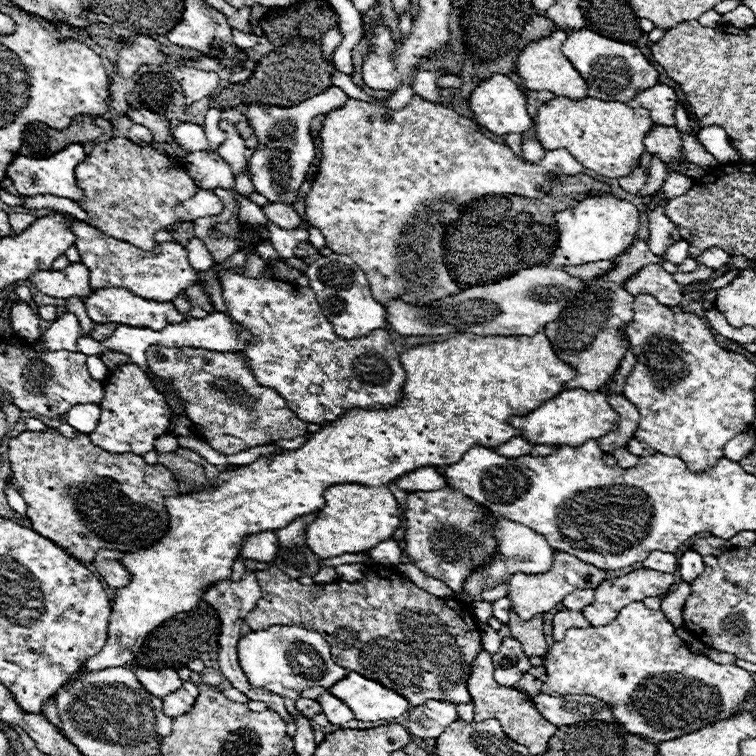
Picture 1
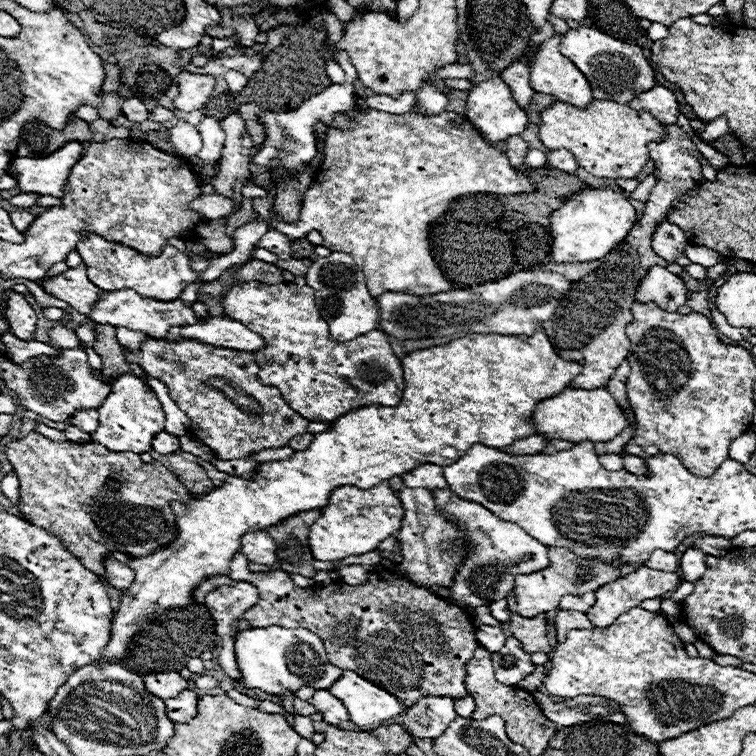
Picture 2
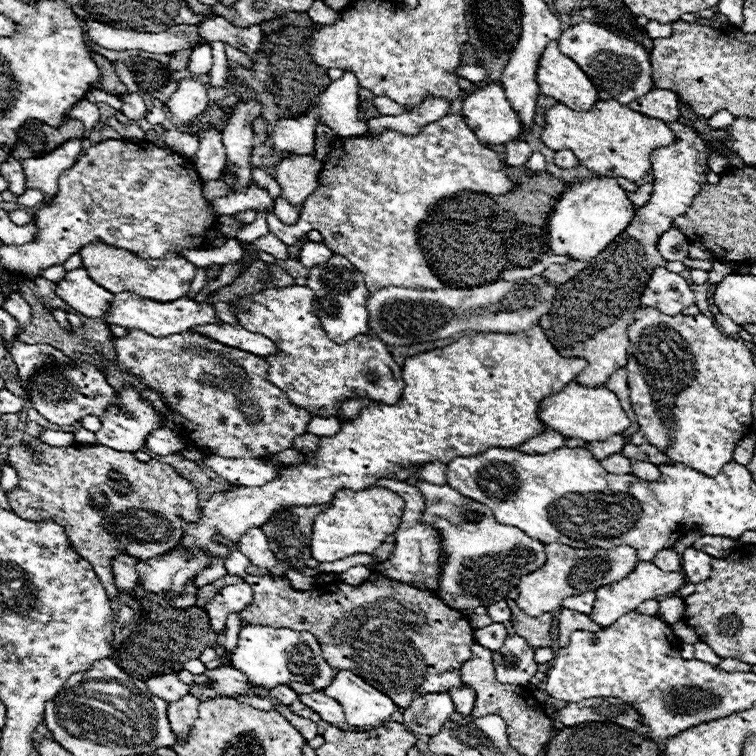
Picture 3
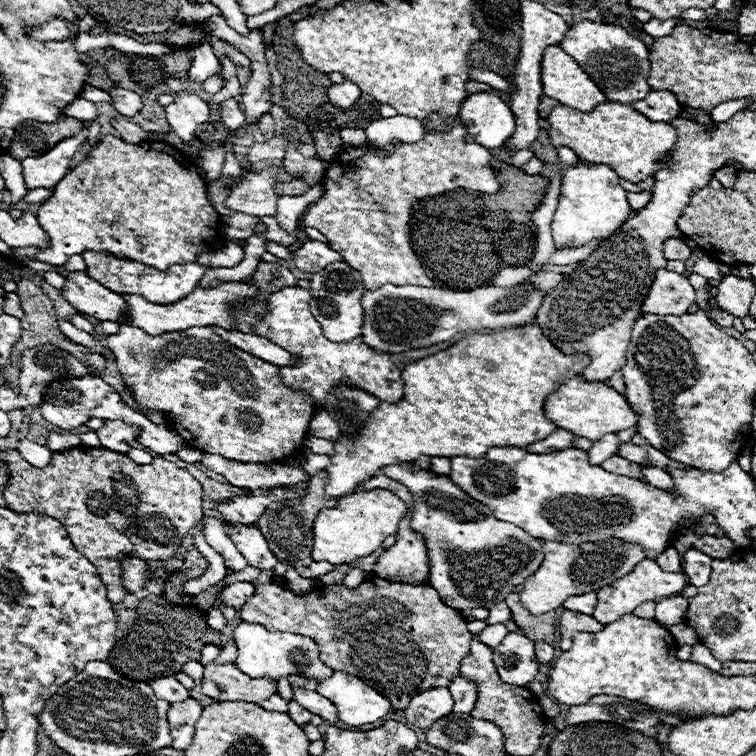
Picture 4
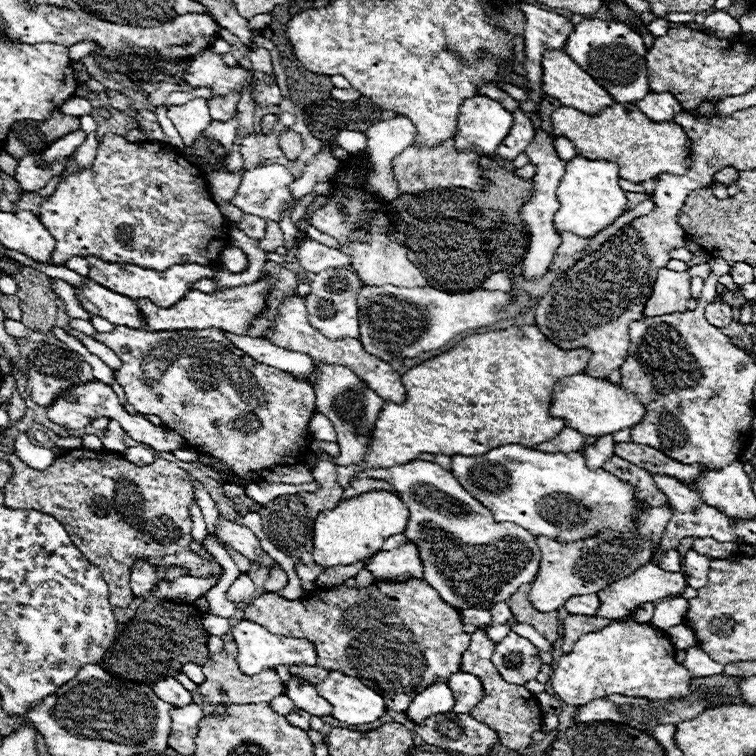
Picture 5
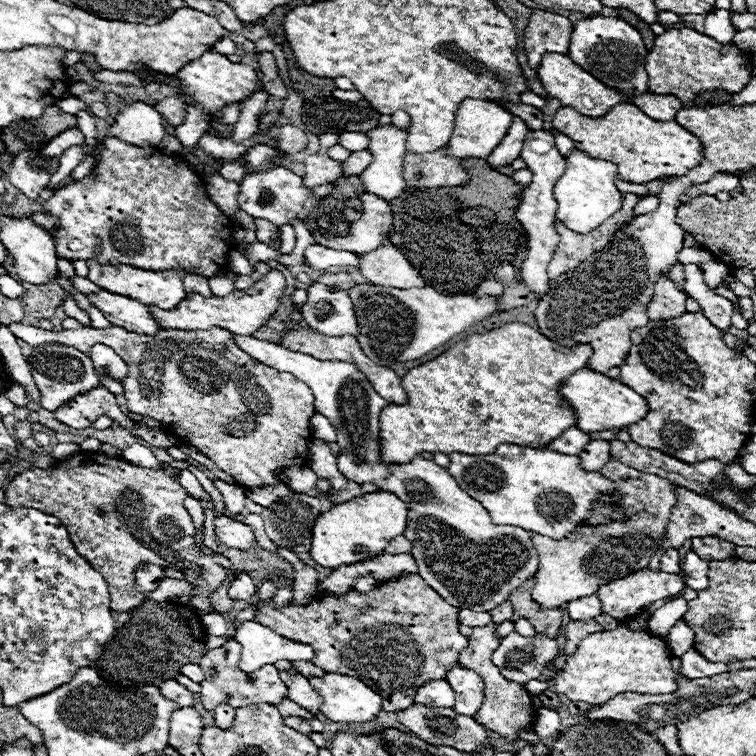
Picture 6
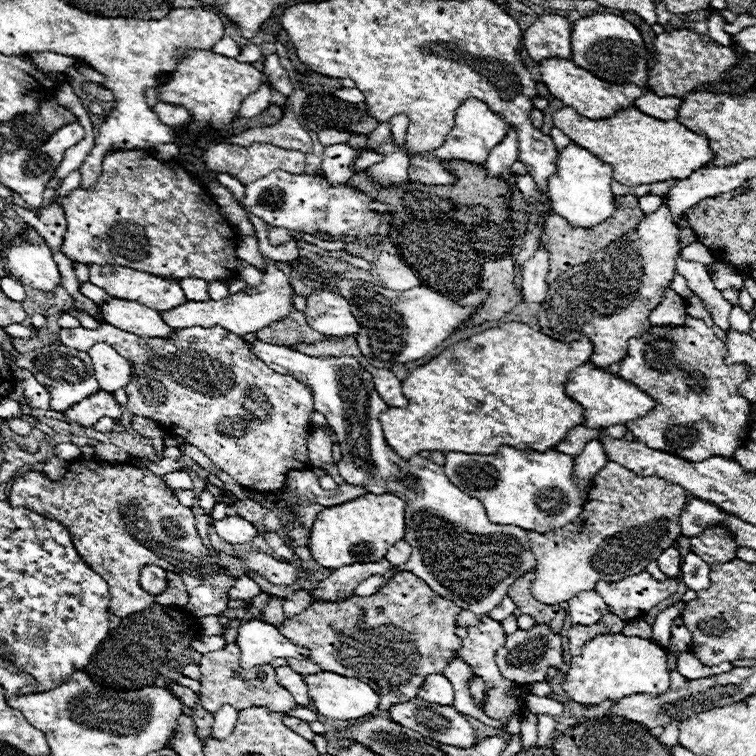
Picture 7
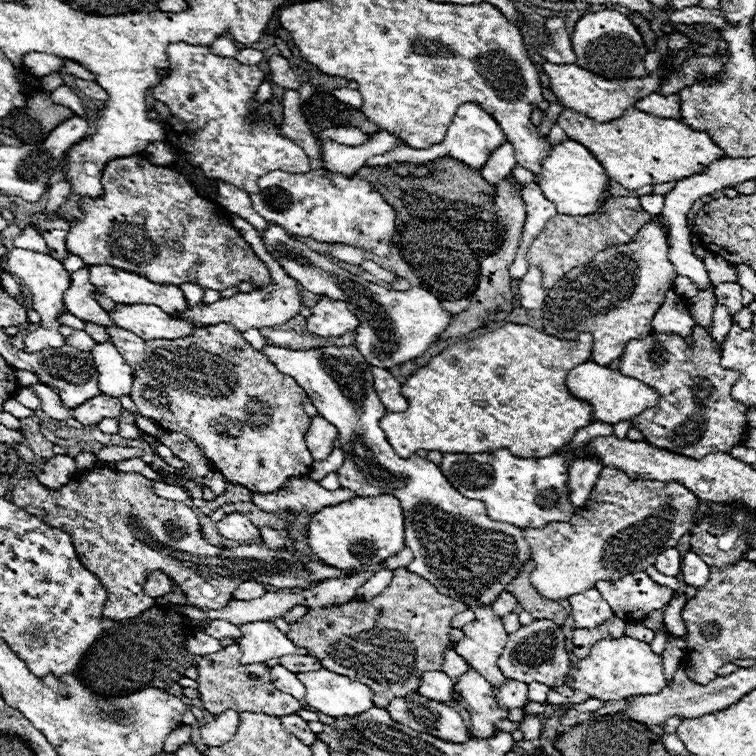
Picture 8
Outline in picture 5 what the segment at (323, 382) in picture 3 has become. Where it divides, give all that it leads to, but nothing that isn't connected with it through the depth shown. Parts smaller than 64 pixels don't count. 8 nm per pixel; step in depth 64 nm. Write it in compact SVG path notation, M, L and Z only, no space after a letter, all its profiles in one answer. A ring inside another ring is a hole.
M292 294L290 298L286 298L280 306L278 306L278 314L274 324L264 332L264 338L268 338L272 344L286 348L286 350L294 350L294 352L302 352L306 356L312 358L312 362L316 364L338 364L338 366L346 366L350 368L360 380L364 380L368 384L370 390L374 390L382 400L386 402L404 402L406 400L406 390L402 386L400 374L384 360L368 354L362 346L362 342L358 338L344 338L344 340L328 340L326 336L322 336L318 332L318 328L314 328L308 320L308 310L306 310L306 298Z

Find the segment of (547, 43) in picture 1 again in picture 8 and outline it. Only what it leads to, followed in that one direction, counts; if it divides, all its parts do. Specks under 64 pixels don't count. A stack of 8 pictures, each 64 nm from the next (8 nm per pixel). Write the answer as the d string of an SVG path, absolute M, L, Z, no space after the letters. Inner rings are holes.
M544 62L542 64L544 74L550 78L550 90L556 94L556 98L562 102L562 106L576 110L578 114L584 114L592 120L598 122L610 122L612 118L620 118L624 110L634 106L636 100L656 92L660 86L660 68L648 74L644 80L606 80L600 78L576 64L552 64Z

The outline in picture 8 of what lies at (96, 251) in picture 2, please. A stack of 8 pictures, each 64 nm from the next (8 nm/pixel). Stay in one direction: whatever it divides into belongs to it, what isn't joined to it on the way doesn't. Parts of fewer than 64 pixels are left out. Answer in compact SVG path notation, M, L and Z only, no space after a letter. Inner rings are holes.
M90 266L90 282L118 304L154 304L164 312L182 312L188 304L178 286L156 284L138 272Z

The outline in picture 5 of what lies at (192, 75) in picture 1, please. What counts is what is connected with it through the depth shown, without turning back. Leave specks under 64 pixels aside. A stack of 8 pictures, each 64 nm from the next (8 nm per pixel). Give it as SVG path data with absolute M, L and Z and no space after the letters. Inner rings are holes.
M194 98L180 106L170 106L168 118L176 126L180 138L186 146L190 146L196 140L196 136L200 132L204 132L208 128L208 124L212 122L212 118L208 114L208 104L204 98Z

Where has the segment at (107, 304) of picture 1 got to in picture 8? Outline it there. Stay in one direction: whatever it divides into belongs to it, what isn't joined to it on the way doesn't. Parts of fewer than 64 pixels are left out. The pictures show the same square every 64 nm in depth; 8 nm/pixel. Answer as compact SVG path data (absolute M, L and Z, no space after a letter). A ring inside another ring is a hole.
M262 252L262 260L270 262L270 284L268 286L262 286L260 290L252 290L252 292L238 292L238 294L234 294L230 298L222 298L222 300L212 302L212 304L188 306L182 314L172 312L170 318L184 320L184 322L188 322L192 326L230 324L238 332L246 332L246 330L252 330L252 328L260 330L260 328L280 326L280 324L288 322L292 316L296 316L300 312L300 306L302 306L302 298L298 296L296 282L284 272L284 268L268 252Z

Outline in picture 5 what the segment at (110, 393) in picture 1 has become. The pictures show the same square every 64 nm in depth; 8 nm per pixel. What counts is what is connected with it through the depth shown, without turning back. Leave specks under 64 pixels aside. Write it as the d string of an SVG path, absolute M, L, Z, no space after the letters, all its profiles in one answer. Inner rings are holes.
M110 422L108 428L104 430L104 438L102 438L102 444L106 450L110 452L124 452L126 450L126 444L124 444L124 436L126 432L122 430L122 426L118 422Z

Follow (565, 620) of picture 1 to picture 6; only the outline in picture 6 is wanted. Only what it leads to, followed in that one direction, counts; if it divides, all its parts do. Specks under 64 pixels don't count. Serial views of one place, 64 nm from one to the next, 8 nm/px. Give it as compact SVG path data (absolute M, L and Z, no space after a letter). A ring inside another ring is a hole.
M600 614L596 620L570 620L566 624L566 644L562 648L564 654L572 654L578 646L578 642L588 636L588 634L594 634L594 632L602 632L606 628L616 628L620 624L620 620L612 618L612 616L606 616L606 614Z

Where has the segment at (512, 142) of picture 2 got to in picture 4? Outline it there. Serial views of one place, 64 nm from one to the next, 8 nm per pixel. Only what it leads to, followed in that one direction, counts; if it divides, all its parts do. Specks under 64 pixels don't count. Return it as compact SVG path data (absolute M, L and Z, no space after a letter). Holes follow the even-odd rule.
M520 148L520 150L514 150L514 152L510 154L510 158L512 158L512 160L510 160L510 164L512 164L512 166L524 166L524 164L526 164L532 156L534 156L534 154L530 152L530 148Z

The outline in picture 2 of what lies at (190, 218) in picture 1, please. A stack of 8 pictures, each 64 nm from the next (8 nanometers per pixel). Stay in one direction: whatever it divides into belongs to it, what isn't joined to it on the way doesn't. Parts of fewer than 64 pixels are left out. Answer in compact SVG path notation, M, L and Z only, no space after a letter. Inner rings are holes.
M200 194L198 198L194 198L190 202L188 208L192 208L194 212L198 212L200 216L204 216L208 220L214 220L214 218L222 218L228 212L232 212L232 206L234 206L234 202L226 200L224 196L218 196L218 194Z

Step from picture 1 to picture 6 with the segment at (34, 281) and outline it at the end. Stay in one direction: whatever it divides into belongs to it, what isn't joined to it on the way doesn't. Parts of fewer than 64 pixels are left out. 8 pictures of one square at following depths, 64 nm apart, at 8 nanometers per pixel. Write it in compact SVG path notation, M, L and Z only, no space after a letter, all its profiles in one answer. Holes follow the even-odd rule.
M102 288L94 294L88 294L86 298L96 308L100 308L104 318L108 318L110 324L114 326L122 326L122 328L128 328L130 332L140 332L140 334L152 334L162 330L152 318L152 314L146 310L146 306L140 304L138 300L118 296Z

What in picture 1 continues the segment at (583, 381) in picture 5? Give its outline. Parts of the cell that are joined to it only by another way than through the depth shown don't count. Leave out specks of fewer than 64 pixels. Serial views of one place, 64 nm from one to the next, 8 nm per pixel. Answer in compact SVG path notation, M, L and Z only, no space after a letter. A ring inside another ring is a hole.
M562 390L556 398L544 402L528 416L512 416L508 422L510 426L520 430L520 436L538 446L580 446L586 440L608 434L614 430L618 414L608 406L608 398L602 392L586 392L586 390Z

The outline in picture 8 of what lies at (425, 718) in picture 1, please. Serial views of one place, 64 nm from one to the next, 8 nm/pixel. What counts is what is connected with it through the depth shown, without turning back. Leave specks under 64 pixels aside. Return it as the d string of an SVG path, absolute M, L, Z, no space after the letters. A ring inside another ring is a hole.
M424 672L418 694L426 696L428 700L448 704L452 702L452 686L452 680L444 672Z

